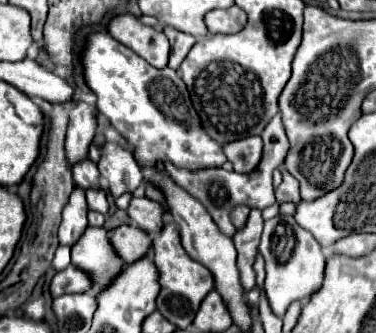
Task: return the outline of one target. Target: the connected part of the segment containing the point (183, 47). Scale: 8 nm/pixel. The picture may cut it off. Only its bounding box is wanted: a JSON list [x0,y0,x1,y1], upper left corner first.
[163,26,197,70]

